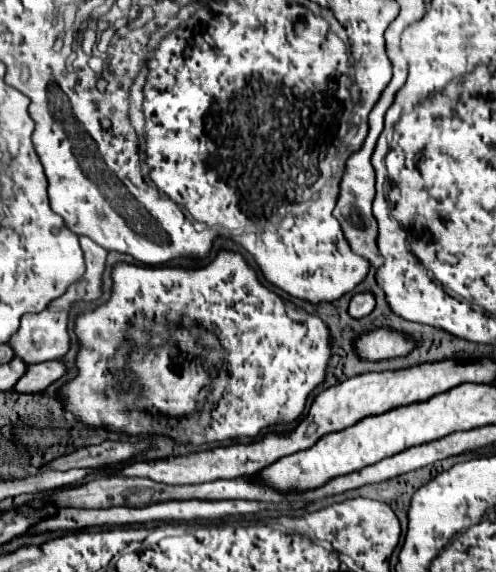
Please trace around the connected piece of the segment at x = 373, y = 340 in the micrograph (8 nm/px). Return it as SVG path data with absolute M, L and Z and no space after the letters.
M375 330L363 334L355 342L355 350L365 360L385 360L393 356L405 356L409 350L415 348L415 342L409 342L405 334L393 330Z

